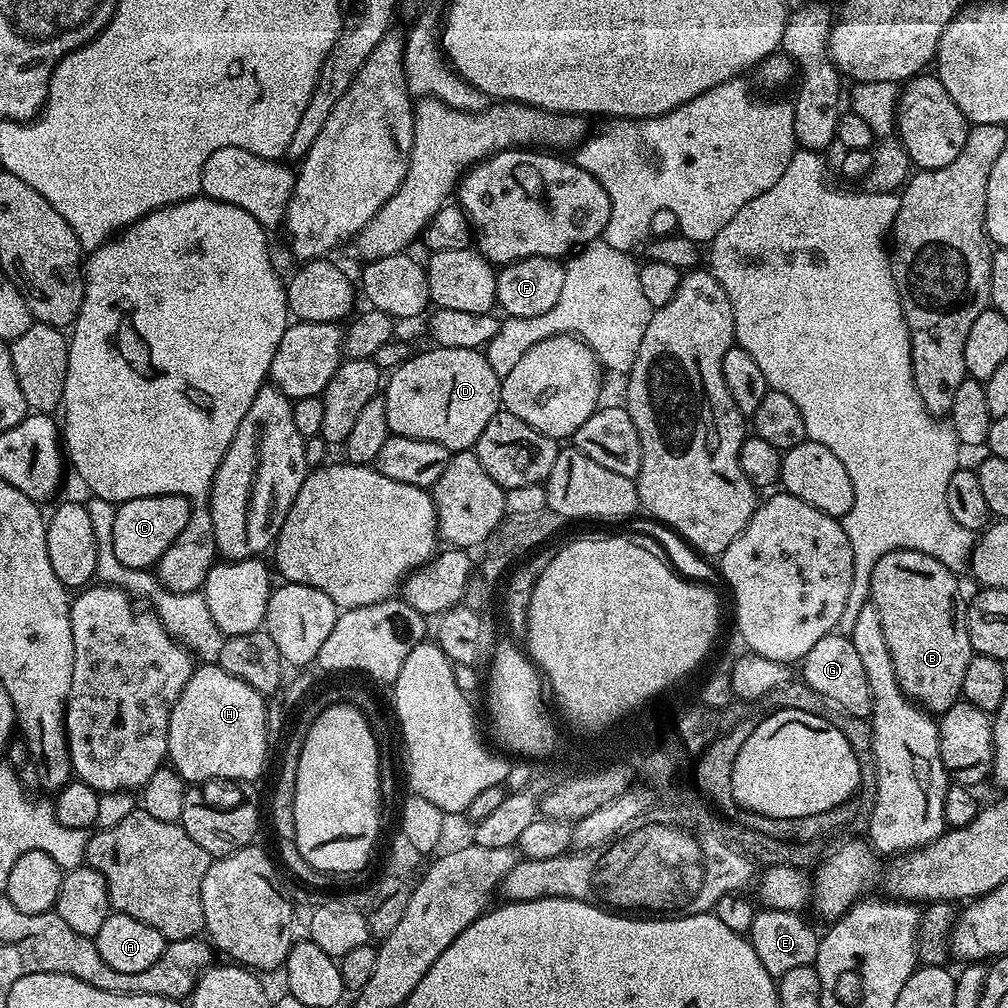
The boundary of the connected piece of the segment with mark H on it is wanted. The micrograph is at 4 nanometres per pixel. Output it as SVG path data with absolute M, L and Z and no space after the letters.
M204 662L193 671L190 682L186 682L186 686L182 690L182 694L178 698L178 702L172 711L170 718L170 734L168 735L168 760L171 767L186 782L219 782L221 780L246 780L249 782L259 781L259 776L264 772L264 759L268 756L270 743L267 740L265 697L258 690L254 690L254 686L250 686L246 682L242 682L242 678L234 678L226 670L222 670L219 663Z

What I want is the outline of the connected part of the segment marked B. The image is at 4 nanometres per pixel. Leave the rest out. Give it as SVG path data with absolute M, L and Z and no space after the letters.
M896 549L887 552L871 571L869 599L882 618L882 630L894 662L895 676L903 692L933 714L942 714L961 697L966 667L973 658L969 638L968 610L960 594L957 575L936 558L920 551Z

